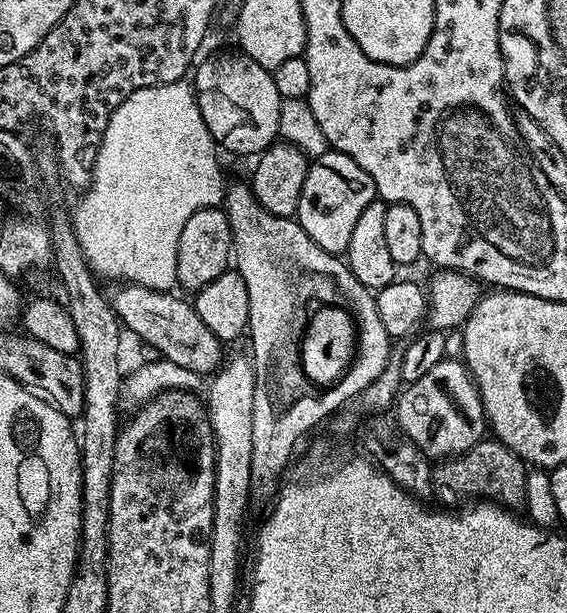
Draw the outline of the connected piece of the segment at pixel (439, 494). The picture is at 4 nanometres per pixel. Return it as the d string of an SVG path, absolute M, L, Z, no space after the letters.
M486 437L484 439L479 440L475 445L471 445L471 449L467 449L463 453L459 453L458 455L452 456L452 458L447 459L438 459L436 462L433 463L433 493L434 496L439 500L442 499L442 504L449 505L452 503L449 503L453 499L453 495L458 495L459 498L465 499L461 501L473 501L473 500L489 500L494 503L500 503L502 507L507 507L510 509L517 509L522 506L525 502L525 472L527 470L527 464L525 460L520 459L515 452L513 452L511 449L507 449L507 445L503 445L499 440L492 438L492 437Z

